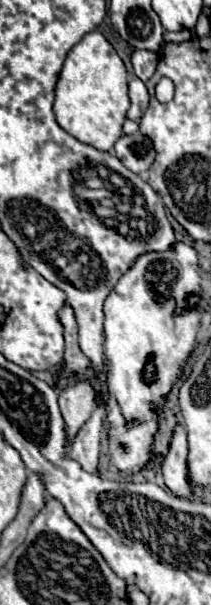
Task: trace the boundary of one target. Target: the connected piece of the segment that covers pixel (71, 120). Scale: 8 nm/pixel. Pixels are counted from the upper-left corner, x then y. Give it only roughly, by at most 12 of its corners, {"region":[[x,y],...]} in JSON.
{"region":[[87,33],[55,85],[57,123],[111,151],[129,109],[127,69]]}

